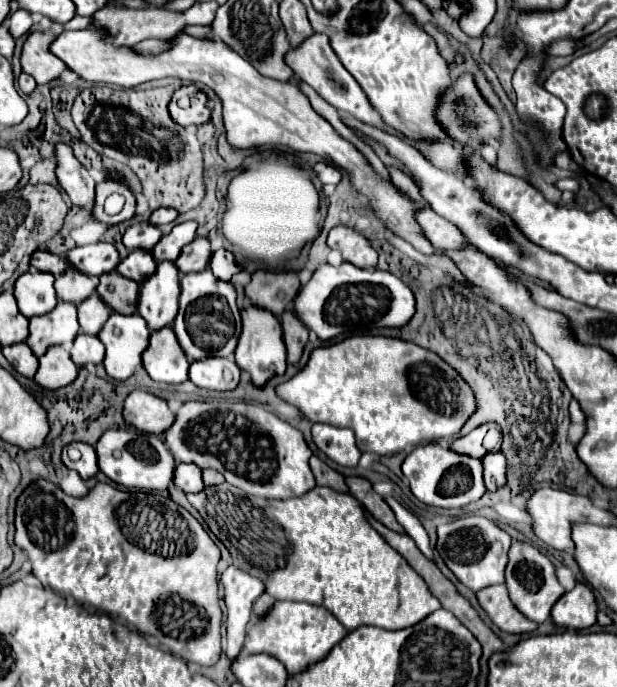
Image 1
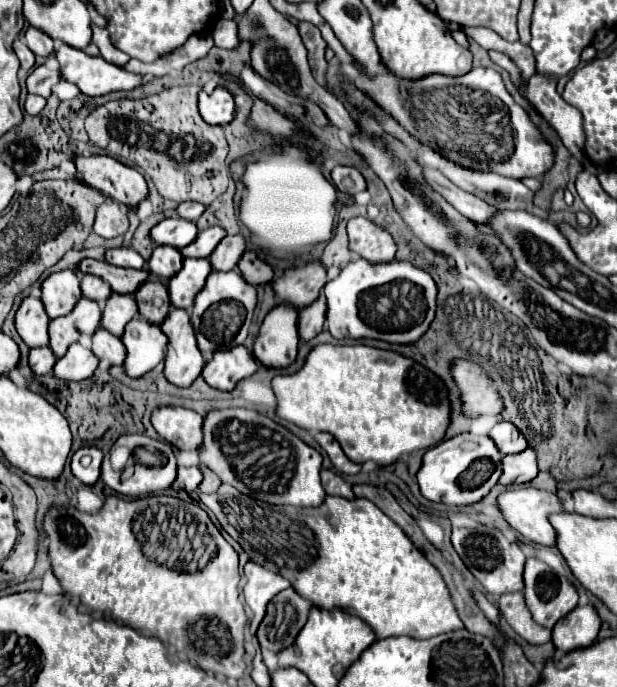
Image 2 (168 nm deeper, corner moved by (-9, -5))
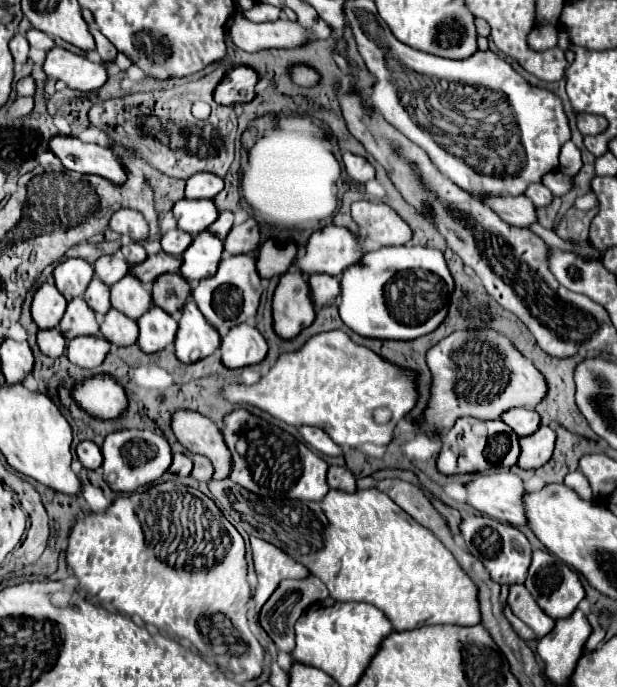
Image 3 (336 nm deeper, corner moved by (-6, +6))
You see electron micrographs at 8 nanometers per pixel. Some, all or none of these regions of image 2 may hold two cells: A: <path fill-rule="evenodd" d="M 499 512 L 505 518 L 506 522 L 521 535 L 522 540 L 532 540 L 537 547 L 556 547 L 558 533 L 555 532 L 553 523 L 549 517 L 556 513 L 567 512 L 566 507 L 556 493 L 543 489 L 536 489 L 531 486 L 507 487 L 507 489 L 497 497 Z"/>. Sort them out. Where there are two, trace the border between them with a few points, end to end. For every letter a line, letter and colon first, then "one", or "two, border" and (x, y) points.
A: one

